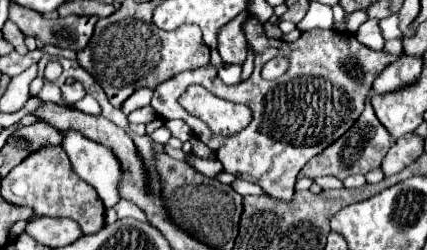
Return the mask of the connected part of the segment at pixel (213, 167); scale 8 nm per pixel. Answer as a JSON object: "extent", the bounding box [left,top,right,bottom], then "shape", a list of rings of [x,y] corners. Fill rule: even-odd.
{"extent":[185,154,223,178],"shape":[[[189,154],[185,162],[187,162],[189,166],[193,166],[197,172],[201,172],[201,174],[205,174],[205,176],[211,176],[211,178],[215,178],[215,176],[223,170],[221,162],[211,160],[211,158],[203,160],[203,158],[197,158],[197,156],[193,156],[193,154]]]}

